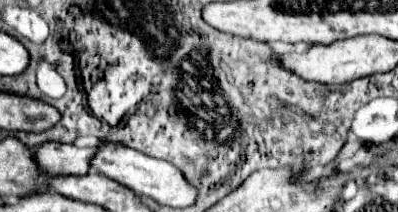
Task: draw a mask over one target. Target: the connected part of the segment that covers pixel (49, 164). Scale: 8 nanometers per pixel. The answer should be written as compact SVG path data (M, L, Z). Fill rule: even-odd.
M43 143L35 155L39 155L39 166L43 171L40 181L45 182L47 176L75 175L83 177L91 169L91 159L95 157L97 147L75 147L63 143Z

